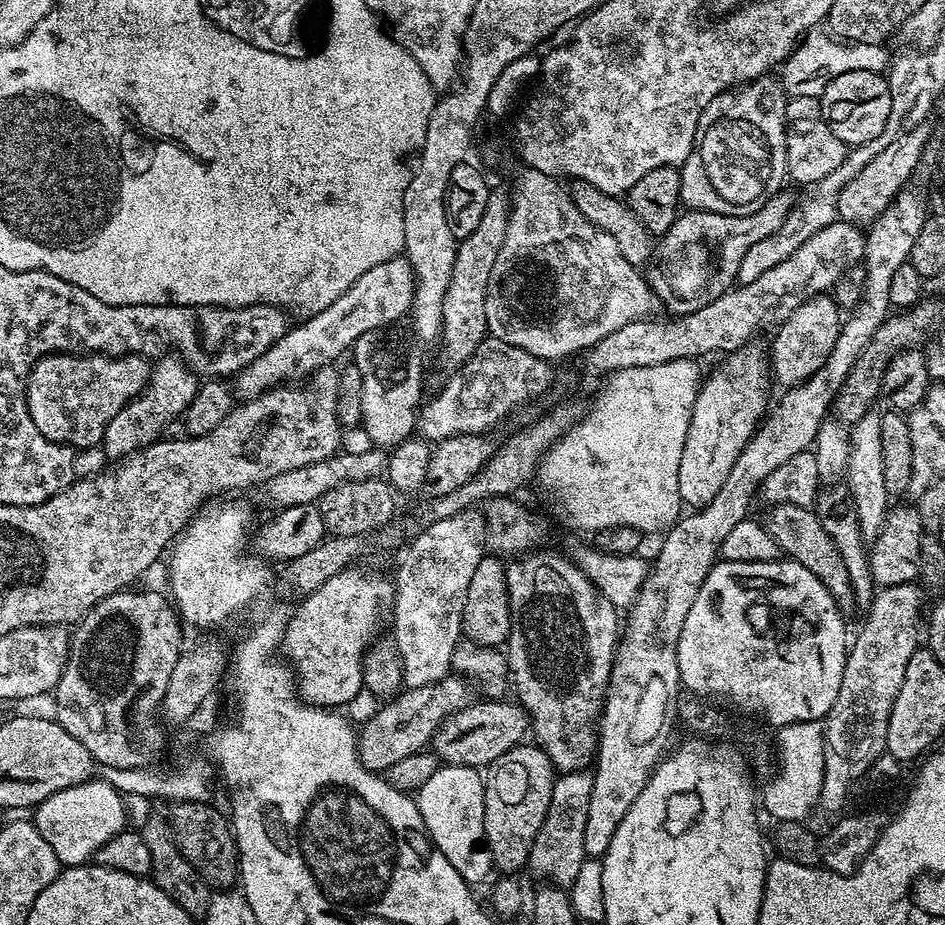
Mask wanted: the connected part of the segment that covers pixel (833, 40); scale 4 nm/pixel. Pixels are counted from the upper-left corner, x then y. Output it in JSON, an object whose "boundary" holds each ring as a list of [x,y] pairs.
{"boundary":[[[824,30],[808,32],[792,49],[782,65],[782,83],[785,93],[793,96],[823,96],[826,86],[840,72],[866,70],[867,72],[883,73],[889,67],[890,55],[884,44],[854,44],[841,42],[837,37]]]}

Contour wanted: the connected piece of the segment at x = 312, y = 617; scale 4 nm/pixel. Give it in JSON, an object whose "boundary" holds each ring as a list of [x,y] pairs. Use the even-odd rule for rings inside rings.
{"boundary":[[[351,566],[334,574],[320,589],[305,595],[296,613],[286,620],[283,655],[295,675],[301,700],[317,708],[336,710],[361,695],[364,654],[377,635],[376,627],[389,623],[396,603],[396,589],[389,577],[355,570]]]}

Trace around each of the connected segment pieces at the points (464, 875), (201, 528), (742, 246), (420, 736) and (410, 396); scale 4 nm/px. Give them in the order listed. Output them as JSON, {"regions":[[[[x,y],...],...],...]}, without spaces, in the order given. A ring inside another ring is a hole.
{"regions":[[[[457,764],[440,766],[418,789],[415,801],[432,843],[439,852],[446,854],[446,862],[450,862],[450,866],[458,870],[458,874],[469,886],[477,886],[476,884],[482,883],[488,875],[493,875],[492,855],[488,852],[488,845],[484,843],[484,781],[477,769],[463,768]]],[[[220,502],[209,503],[189,520],[167,557],[174,607],[185,625],[197,624],[200,628],[224,624],[231,616],[238,615],[247,604],[267,594],[272,580],[269,565],[259,555],[244,556],[244,551],[250,548],[247,514],[240,508],[216,503]]],[[[781,190],[778,194],[770,197],[757,211],[745,216],[731,216],[730,214],[718,214],[717,212],[685,211],[677,216],[670,230],[666,230],[659,237],[654,248],[654,255],[646,268],[646,279],[654,295],[660,299],[665,309],[669,308],[673,317],[685,316],[694,310],[702,310],[702,306],[710,306],[714,298],[726,294],[729,288],[737,283],[736,271],[742,266],[742,258],[746,258],[746,250],[754,246],[754,242],[762,242],[762,238],[770,238],[782,222],[790,214],[794,207],[794,199],[788,190]]],[[[449,674],[421,688],[404,688],[387,702],[381,703],[384,705],[364,725],[359,725],[356,747],[360,750],[360,760],[371,772],[384,774],[402,758],[425,751],[442,722],[473,703],[471,686],[463,675]]],[[[416,364],[410,368],[410,386],[402,390],[380,390],[380,386],[367,386],[362,390],[361,414],[363,416],[362,426],[366,434],[370,434],[373,445],[377,448],[391,450],[388,467],[386,469],[386,479],[397,493],[414,492],[421,488],[426,482],[428,474],[428,458],[430,448],[423,439],[408,440],[418,428],[418,413],[422,407],[420,391],[424,388],[425,373],[419,371]],[[401,443],[401,444],[400,444]],[[395,444],[400,444],[396,449],[392,449]]]]}

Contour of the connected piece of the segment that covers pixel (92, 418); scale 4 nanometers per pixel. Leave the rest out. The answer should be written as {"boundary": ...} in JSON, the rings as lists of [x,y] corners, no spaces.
{"boundary":[[[57,352],[44,356],[36,362],[28,376],[26,391],[28,394],[28,413],[34,418],[34,426],[54,444],[62,444],[73,450],[92,448],[101,443],[106,434],[106,426],[132,400],[140,395],[152,376],[153,361],[147,356],[105,356],[89,354],[73,356],[66,352]]]}

